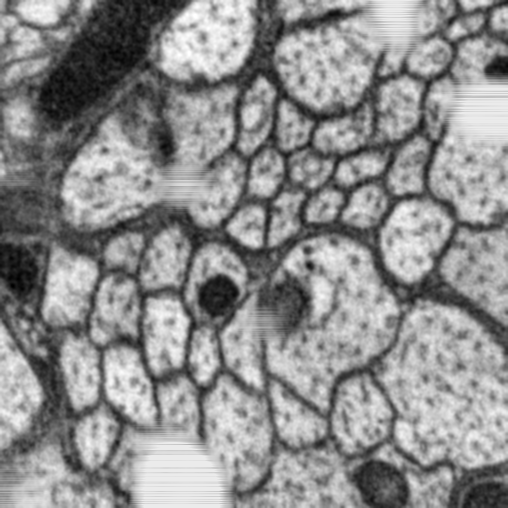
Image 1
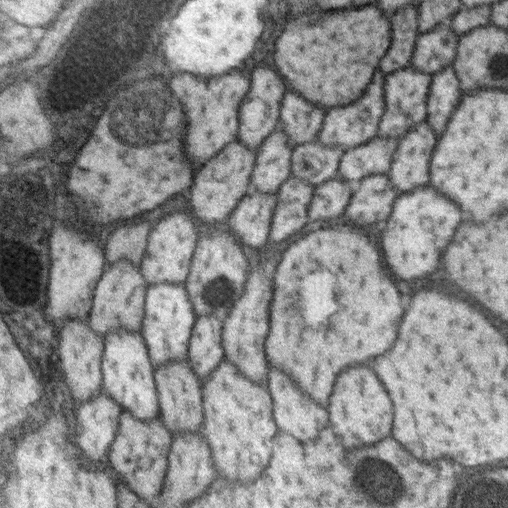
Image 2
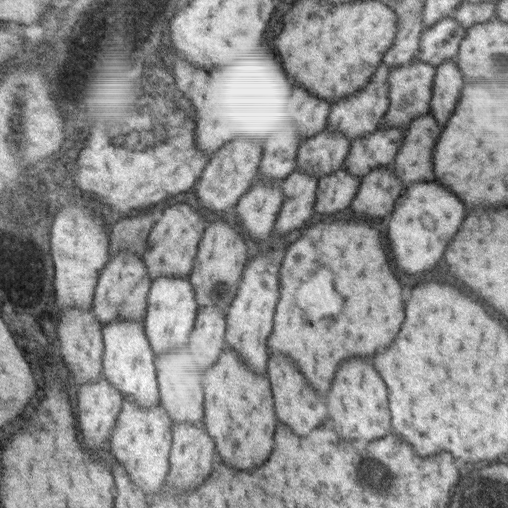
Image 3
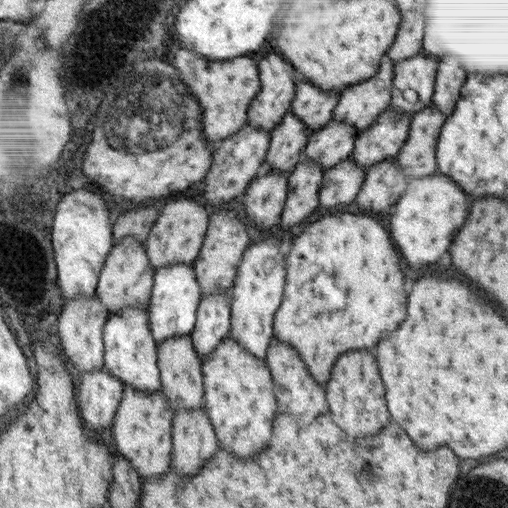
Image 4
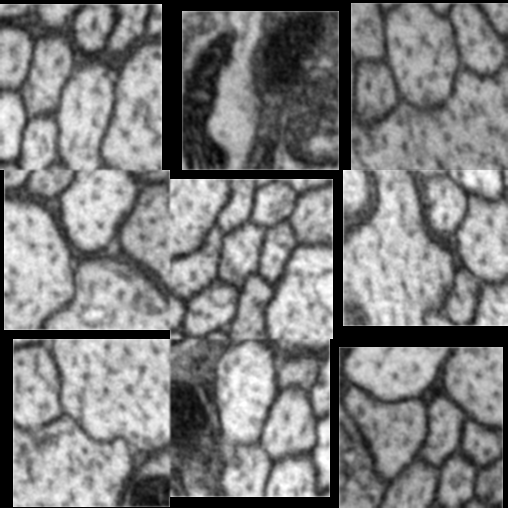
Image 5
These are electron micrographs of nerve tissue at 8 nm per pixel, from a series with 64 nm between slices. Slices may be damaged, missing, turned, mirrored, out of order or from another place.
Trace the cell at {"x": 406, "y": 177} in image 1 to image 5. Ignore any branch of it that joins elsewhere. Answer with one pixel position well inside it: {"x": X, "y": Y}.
{"x": 247, "y": 332}

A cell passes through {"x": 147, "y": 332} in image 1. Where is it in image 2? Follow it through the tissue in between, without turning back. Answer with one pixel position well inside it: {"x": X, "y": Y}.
{"x": 171, "y": 320}

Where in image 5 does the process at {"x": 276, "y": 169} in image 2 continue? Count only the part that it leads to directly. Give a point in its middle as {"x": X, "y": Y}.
{"x": 457, "y": 477}

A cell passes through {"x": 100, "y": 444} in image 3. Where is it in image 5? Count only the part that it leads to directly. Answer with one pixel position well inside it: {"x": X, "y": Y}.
{"x": 448, "y": 203}

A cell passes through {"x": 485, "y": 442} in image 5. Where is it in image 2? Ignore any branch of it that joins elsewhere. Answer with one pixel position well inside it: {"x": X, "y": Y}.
{"x": 301, "y": 121}

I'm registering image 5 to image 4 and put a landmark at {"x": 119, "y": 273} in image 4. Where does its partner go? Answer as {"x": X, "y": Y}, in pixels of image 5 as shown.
{"x": 280, "y": 431}

